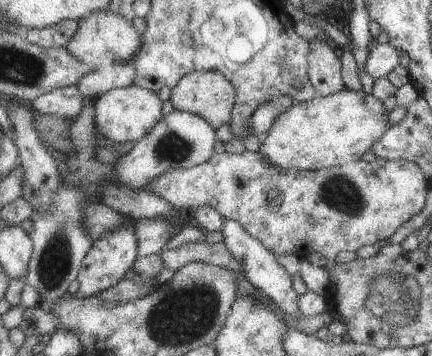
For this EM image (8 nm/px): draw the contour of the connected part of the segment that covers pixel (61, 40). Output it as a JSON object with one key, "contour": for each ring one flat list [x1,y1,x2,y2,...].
{"contour":[[62,20,42,29,28,29,25,36,41,48,67,48,80,25,81,20]]}

